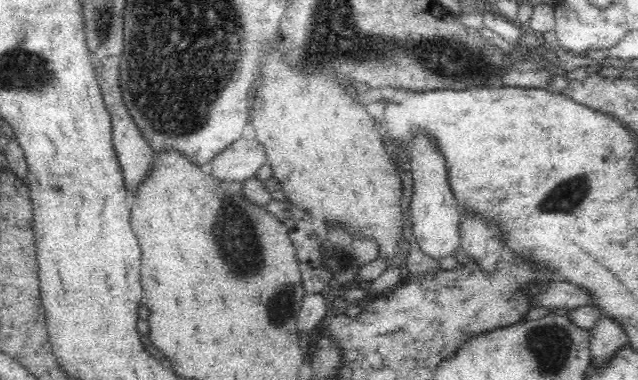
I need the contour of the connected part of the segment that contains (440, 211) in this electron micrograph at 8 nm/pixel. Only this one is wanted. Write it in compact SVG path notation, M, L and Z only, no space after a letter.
M417 134L412 140L410 160L414 190L409 205L409 219L412 223L413 238L422 252L433 260L456 258L455 253L461 247L461 212L448 183L446 160L439 152L434 139L430 135L422 134Z

